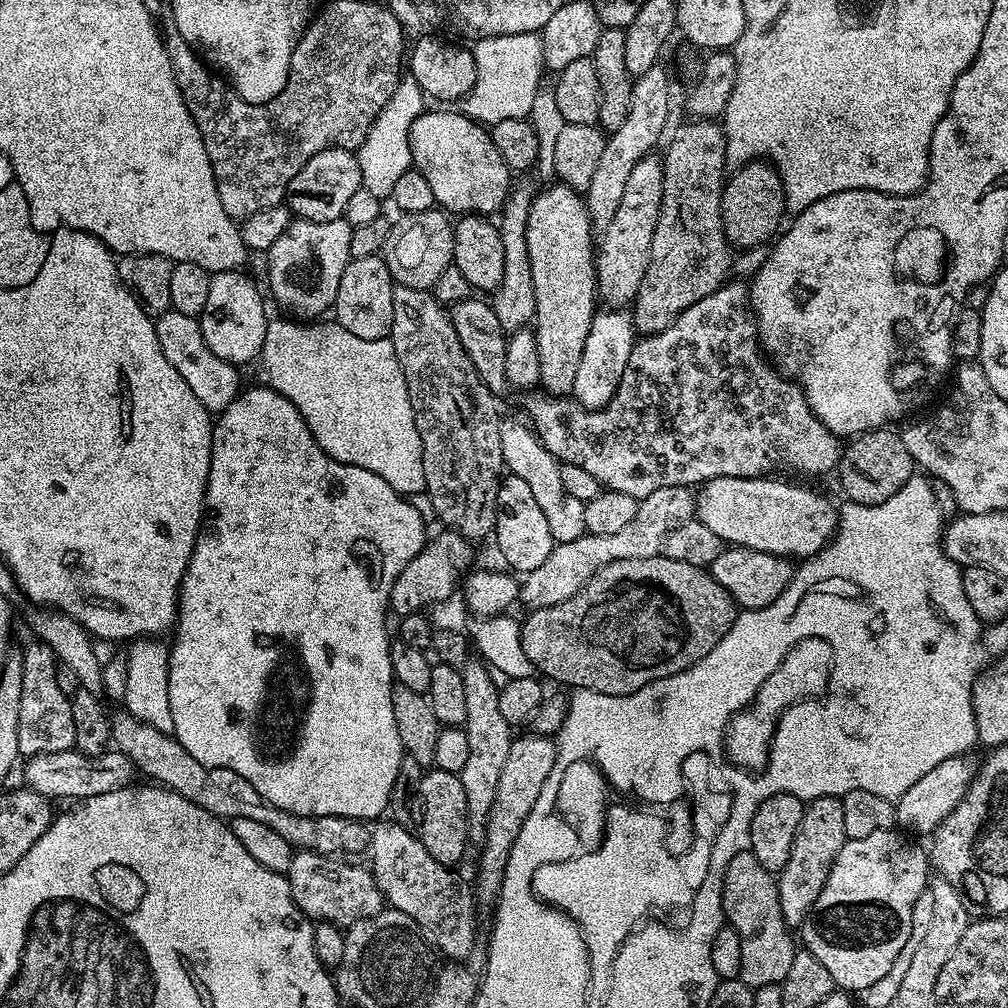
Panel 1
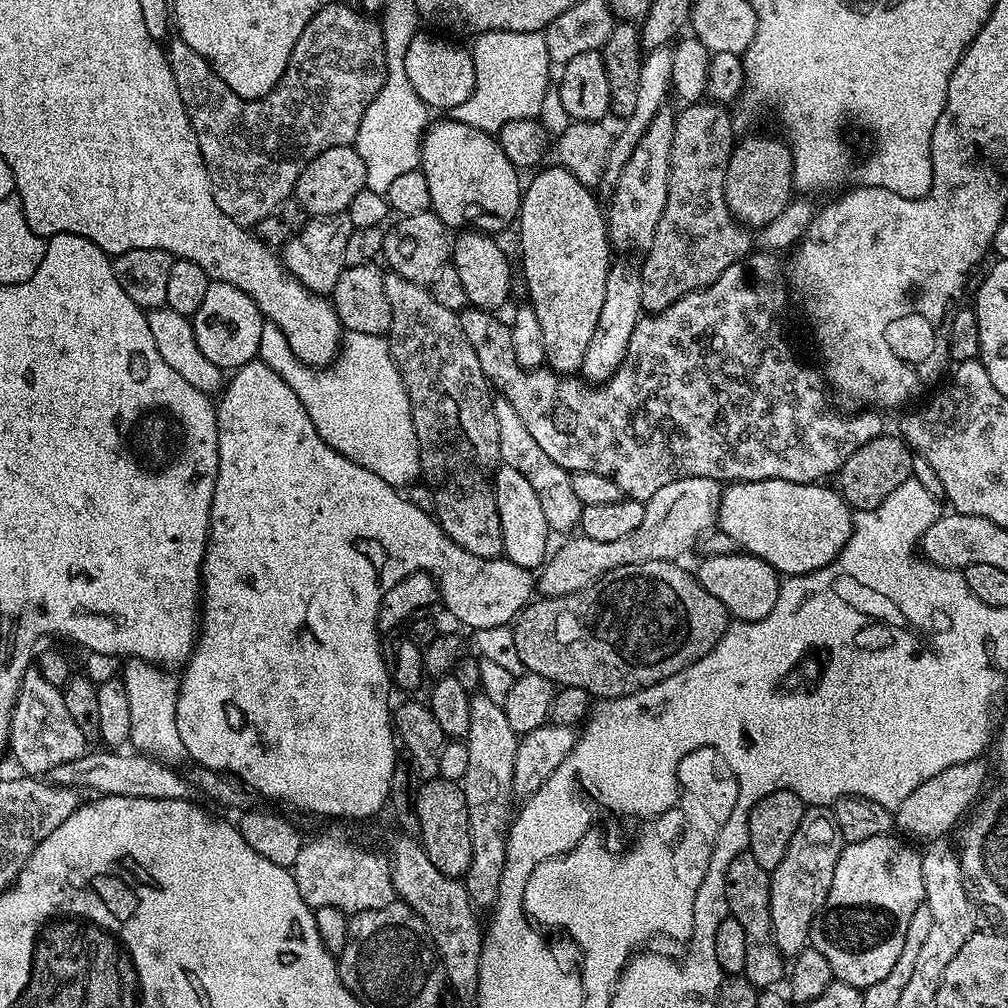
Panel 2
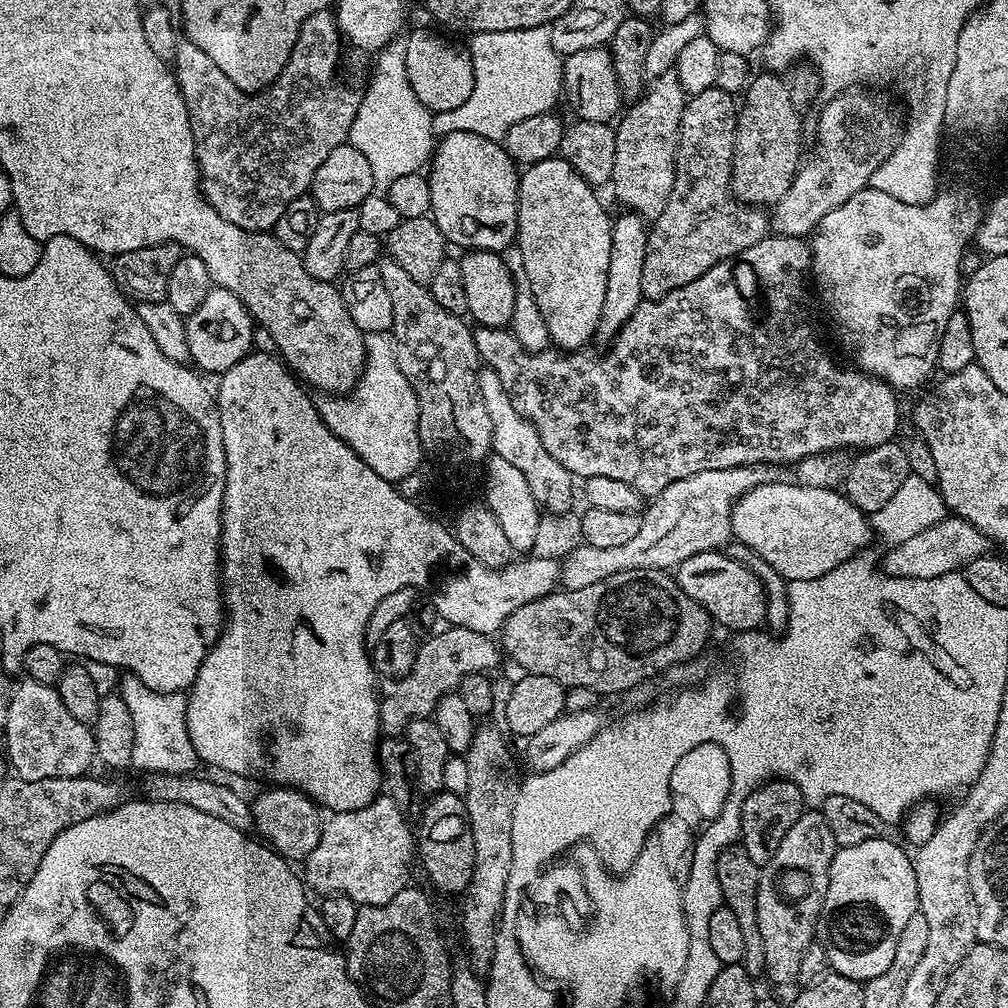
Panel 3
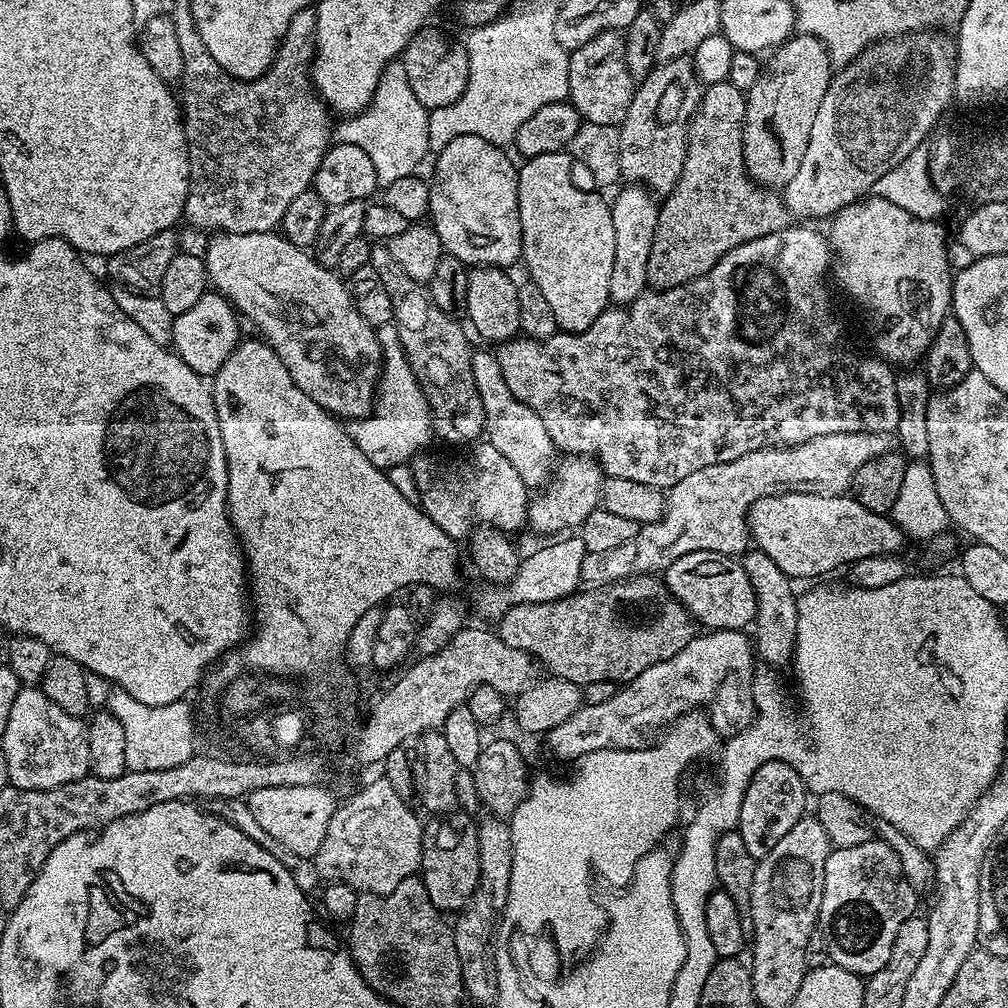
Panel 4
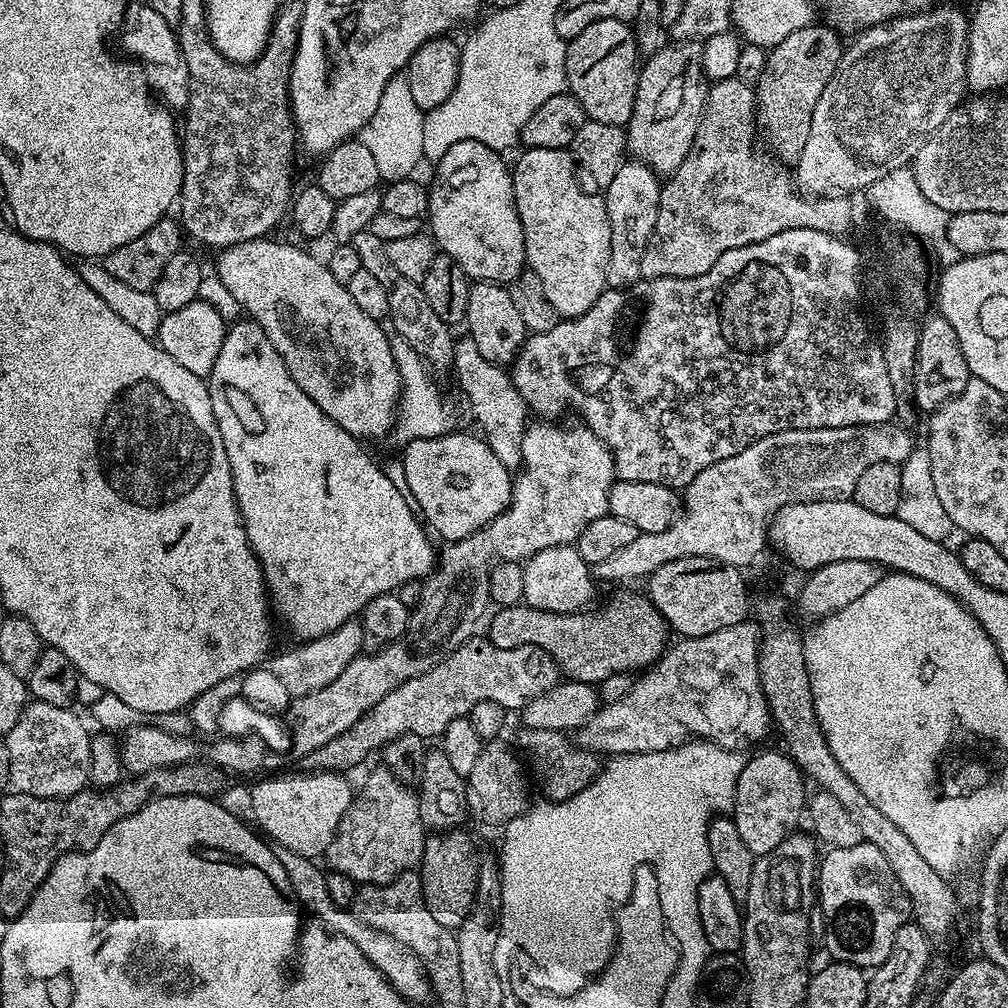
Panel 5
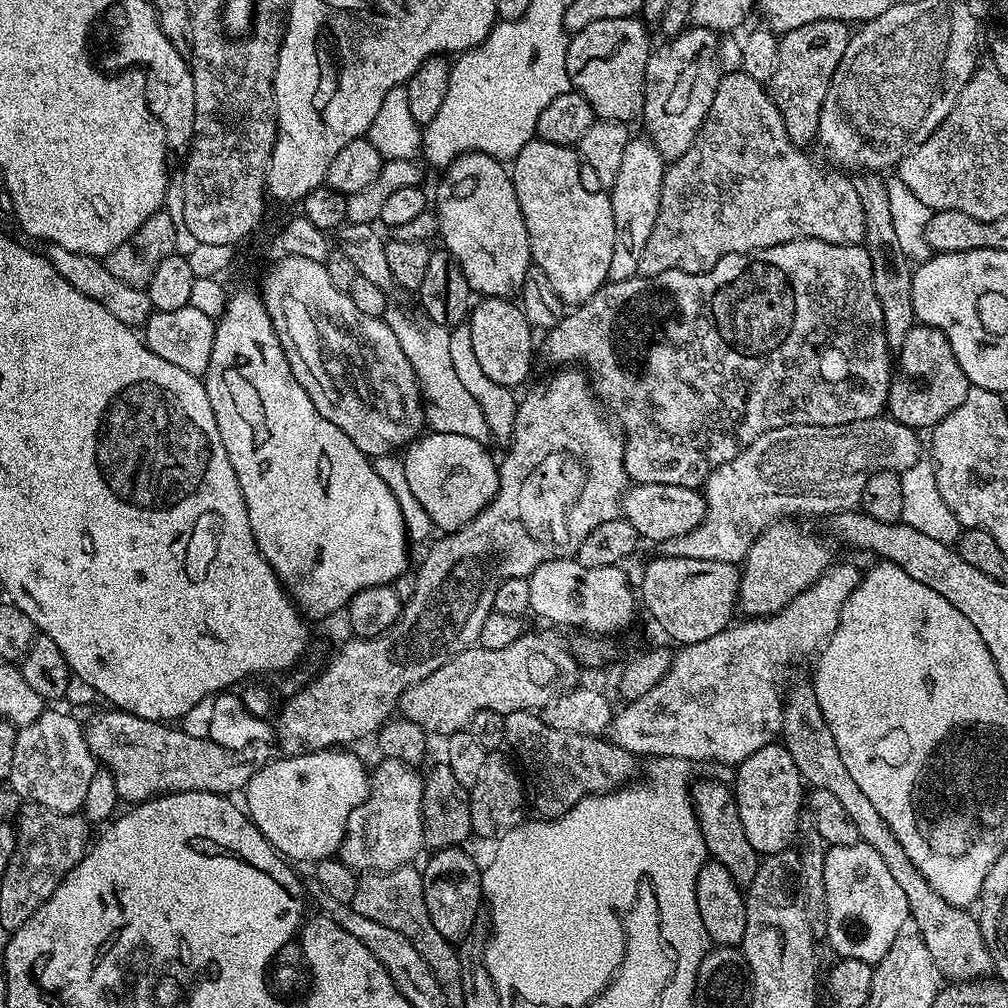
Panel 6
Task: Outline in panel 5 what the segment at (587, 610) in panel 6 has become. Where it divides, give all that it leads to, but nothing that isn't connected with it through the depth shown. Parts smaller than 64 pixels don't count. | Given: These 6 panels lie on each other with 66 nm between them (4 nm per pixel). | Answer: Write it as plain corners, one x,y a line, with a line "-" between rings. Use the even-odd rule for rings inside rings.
571,544
550,546
538,554
534,554
523,565
524,599
523,603
530,608
543,612
583,612
589,607
592,595
598,587
594,579
593,569
578,554

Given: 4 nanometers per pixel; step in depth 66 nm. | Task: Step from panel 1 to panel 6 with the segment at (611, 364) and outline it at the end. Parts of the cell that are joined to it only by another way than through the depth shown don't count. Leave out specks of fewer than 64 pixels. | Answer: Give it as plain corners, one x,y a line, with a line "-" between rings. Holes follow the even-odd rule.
629,139
622,153
618,178
614,178
614,186
610,190
614,210
614,255
610,257
609,280
622,282
639,273
642,253
646,251
646,242
650,242
650,234
658,218
665,167
665,160
660,157
651,140

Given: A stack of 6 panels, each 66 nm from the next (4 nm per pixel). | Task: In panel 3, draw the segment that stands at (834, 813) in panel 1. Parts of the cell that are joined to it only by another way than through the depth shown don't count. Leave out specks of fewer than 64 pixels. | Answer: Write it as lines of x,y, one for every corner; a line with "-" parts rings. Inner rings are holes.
805,810
798,818
798,822
790,826
786,838
782,838
782,846
774,850
774,858
770,858
770,862
763,864
760,869
756,917
758,918
758,934
762,934
763,975
769,976
776,984
788,984
791,980
797,979
802,956
817,935
820,911
830,882
830,866
834,862
837,847
836,839
826,822
823,811

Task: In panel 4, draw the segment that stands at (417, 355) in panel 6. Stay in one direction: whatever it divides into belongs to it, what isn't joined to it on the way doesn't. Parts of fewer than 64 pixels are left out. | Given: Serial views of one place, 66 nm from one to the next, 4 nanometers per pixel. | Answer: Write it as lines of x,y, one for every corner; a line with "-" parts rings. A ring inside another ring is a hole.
395,323
384,324
376,329
376,337
384,355
376,399
369,415
361,420
347,421
346,427
350,438
354,438
358,450
362,450
366,458
370,458
374,466
389,470
399,464
408,464
423,453
420,451
427,446
428,439
433,439
434,436
432,411
414,378
414,370
410,370
410,362
406,362

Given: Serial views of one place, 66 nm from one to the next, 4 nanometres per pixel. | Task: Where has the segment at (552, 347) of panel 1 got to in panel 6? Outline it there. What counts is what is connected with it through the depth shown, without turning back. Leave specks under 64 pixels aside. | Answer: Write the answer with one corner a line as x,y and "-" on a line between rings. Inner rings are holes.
534,138
522,146
522,150
511,161
510,175
514,194
518,194
518,206
526,222
526,234
530,238
532,263
550,278
554,294
566,306
584,304
602,285
607,284
610,257
614,255
614,210
612,197
607,191
591,192
580,181
582,161
572,148
558,146
554,142

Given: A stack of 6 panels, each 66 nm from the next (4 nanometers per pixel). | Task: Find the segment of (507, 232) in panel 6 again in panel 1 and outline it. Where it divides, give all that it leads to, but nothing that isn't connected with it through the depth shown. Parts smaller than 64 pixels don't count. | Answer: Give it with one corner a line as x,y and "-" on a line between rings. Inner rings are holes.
426,110
412,123
410,146
415,171
430,182
436,203
445,213
496,214
504,207
514,181
485,125
471,120
460,110

